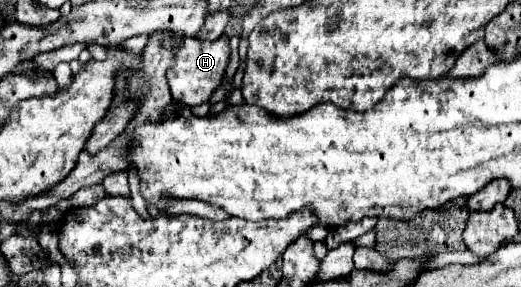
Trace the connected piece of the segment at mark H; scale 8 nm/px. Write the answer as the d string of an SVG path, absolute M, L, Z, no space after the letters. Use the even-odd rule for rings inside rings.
M184 37L178 45L178 59L176 65L168 73L168 83L170 83L170 93L174 101L186 103L190 107L202 105L210 101L212 93L222 85L222 79L226 75L230 59L230 47L228 39L216 39L216 41L202 41L202 39L190 39Z

